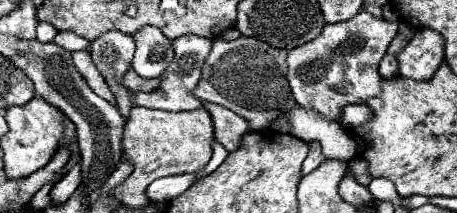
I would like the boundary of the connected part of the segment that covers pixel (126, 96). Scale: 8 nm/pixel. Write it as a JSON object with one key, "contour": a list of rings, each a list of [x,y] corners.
{"contour":[[[108,31],[108,33],[100,35],[96,41],[92,41],[90,55],[92,55],[96,69],[104,77],[106,85],[114,93],[116,109],[124,117],[128,117],[130,109],[134,105],[132,103],[134,93],[126,91],[126,87],[120,83],[120,79],[124,79],[124,75],[128,73],[132,57],[134,57],[132,35],[126,35],[120,31]]]}

